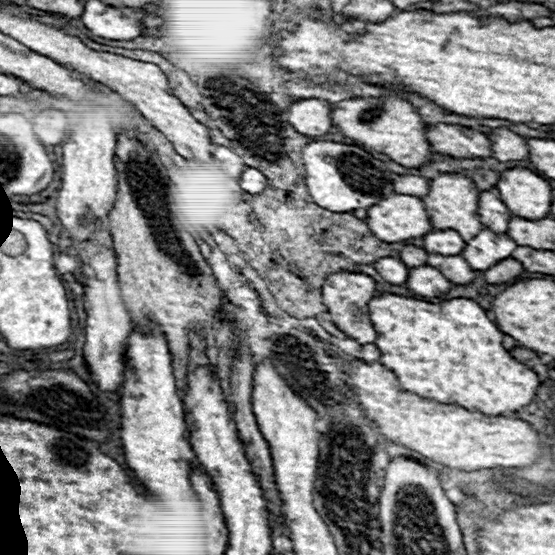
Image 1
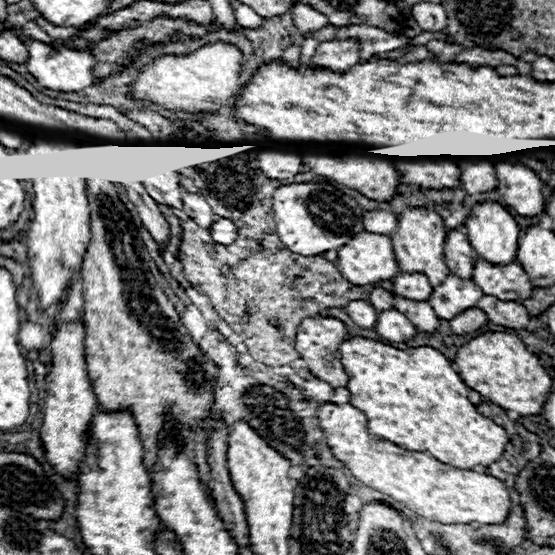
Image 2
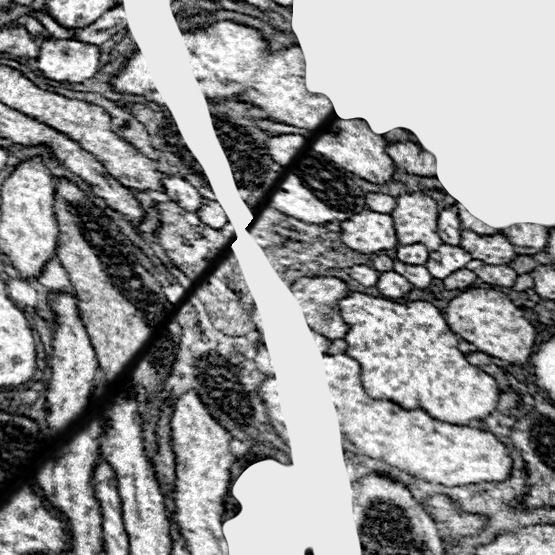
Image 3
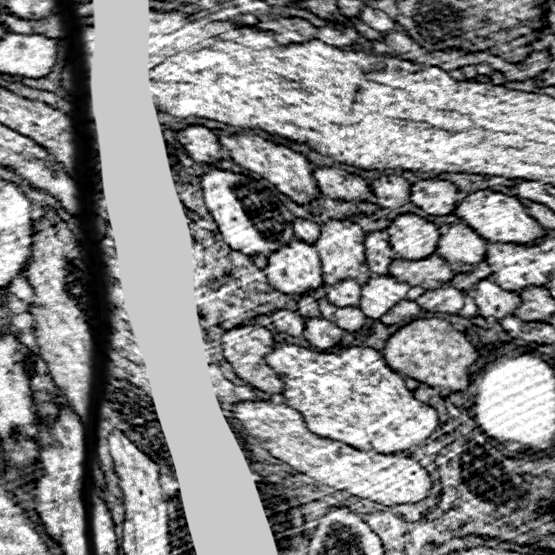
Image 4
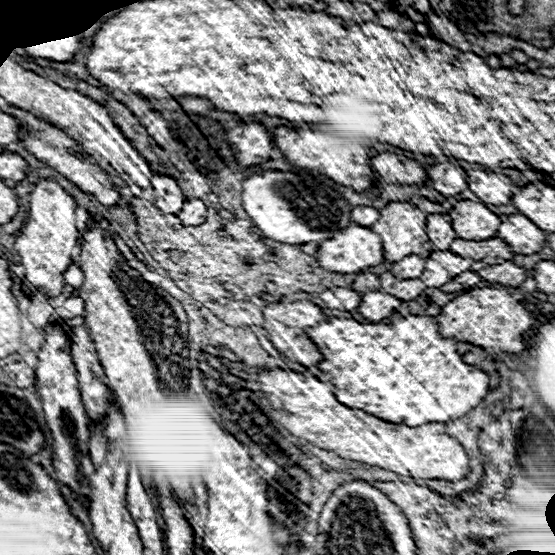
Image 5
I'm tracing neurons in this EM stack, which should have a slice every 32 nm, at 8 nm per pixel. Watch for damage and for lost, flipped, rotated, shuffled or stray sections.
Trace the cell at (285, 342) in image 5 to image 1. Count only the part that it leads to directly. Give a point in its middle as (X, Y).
(348, 296)

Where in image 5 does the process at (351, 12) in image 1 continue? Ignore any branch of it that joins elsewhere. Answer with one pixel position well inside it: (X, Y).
(357, 13)

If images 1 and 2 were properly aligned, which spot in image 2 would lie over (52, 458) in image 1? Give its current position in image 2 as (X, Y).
(6, 540)

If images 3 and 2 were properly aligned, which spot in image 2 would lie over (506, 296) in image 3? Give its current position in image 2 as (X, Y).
(519, 339)

